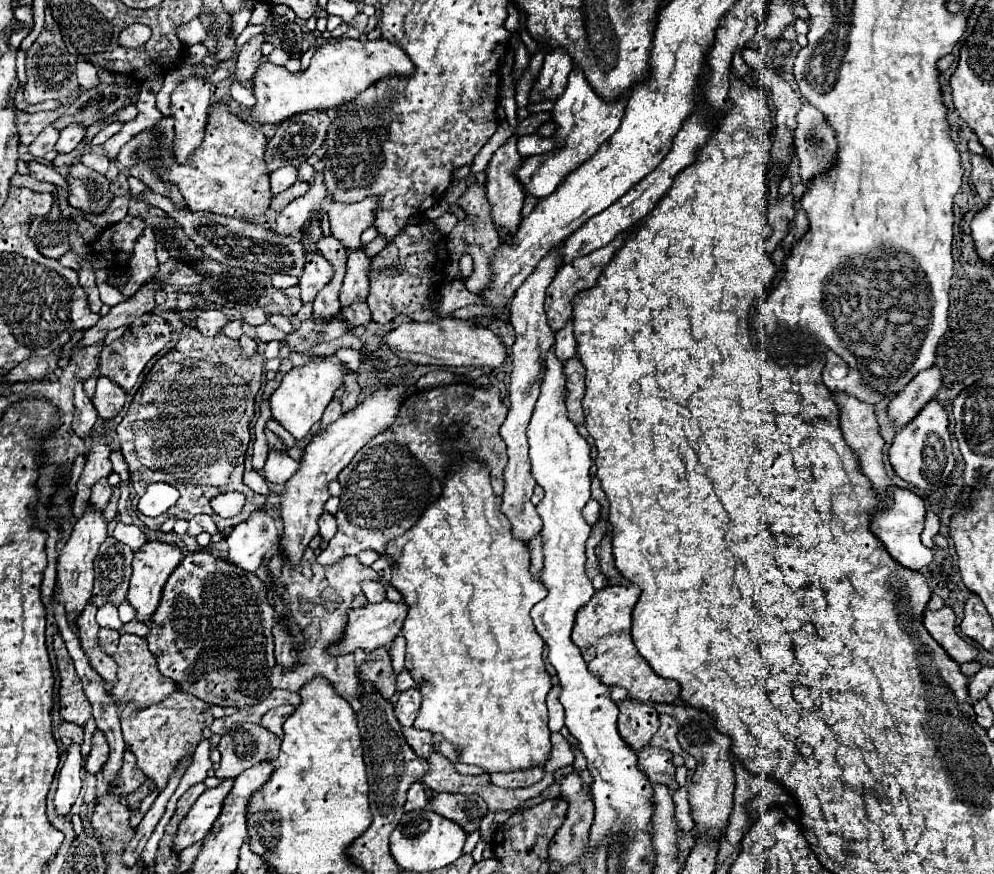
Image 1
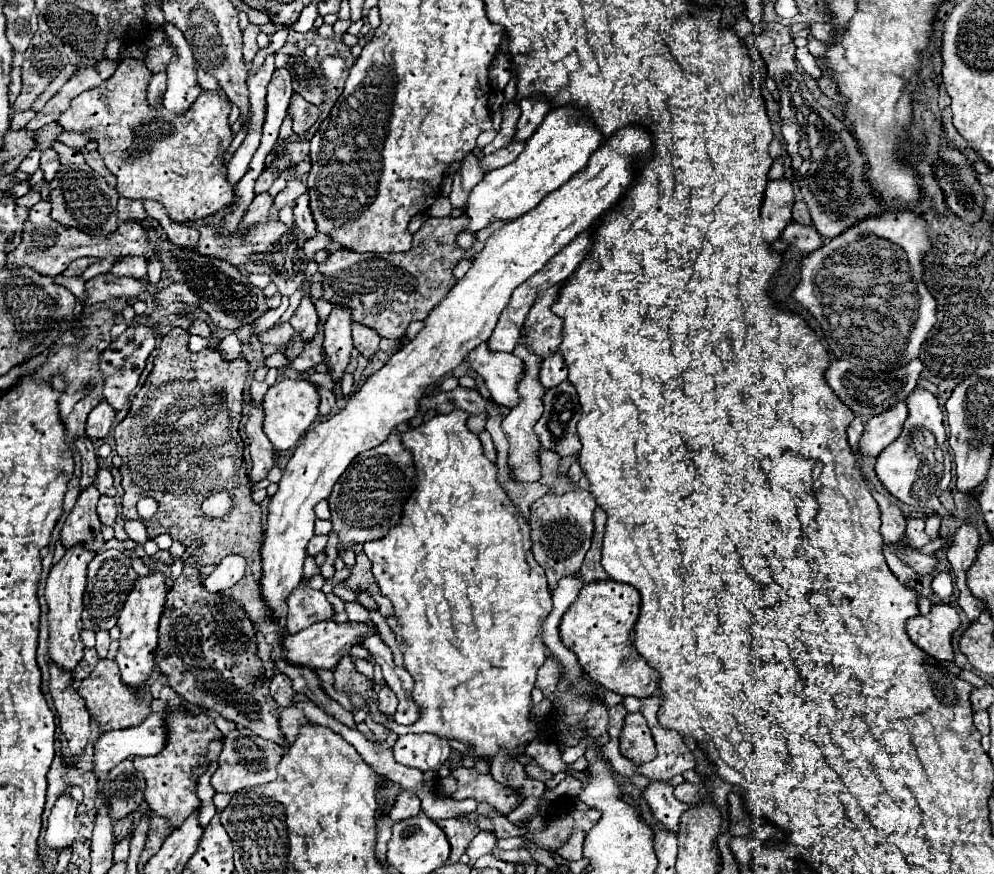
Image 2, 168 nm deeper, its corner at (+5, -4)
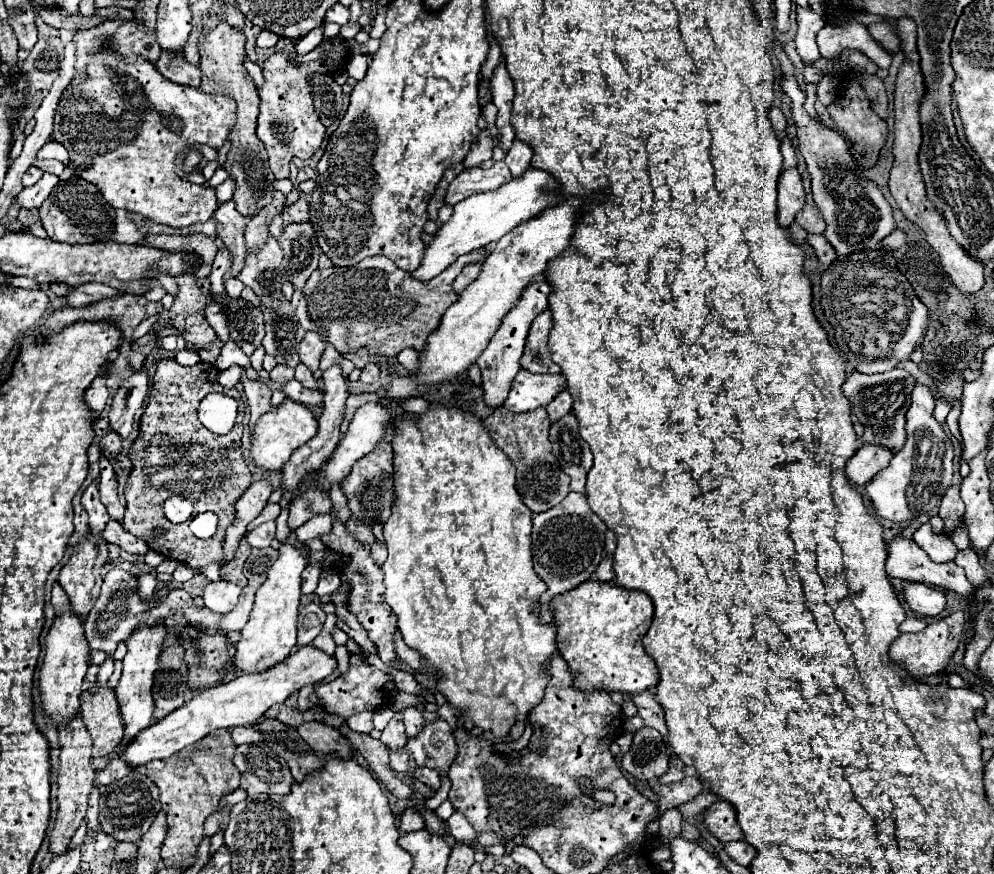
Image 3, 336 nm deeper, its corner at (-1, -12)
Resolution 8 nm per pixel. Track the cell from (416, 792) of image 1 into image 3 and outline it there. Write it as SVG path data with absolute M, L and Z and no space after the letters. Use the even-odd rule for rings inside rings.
M406 808L400 816L400 832L414 832L414 830L422 830L424 828L424 818L416 808Z

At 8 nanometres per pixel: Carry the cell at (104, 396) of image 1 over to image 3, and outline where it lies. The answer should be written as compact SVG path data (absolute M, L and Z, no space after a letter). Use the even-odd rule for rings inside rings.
M108 432L108 434L102 438L100 448L102 448L102 454L104 454L108 460L114 460L114 458L118 458L118 454L122 452L122 440L120 440L120 436L116 436L116 432Z

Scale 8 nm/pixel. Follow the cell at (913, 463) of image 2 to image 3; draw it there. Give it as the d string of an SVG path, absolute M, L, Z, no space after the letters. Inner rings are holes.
M916 382L912 390L910 412L906 416L908 440L904 448L892 458L890 466L866 486L866 496L870 498L876 516L890 522L908 522L912 518L918 518L920 514L930 516L932 512L936 512L944 492L950 488L954 448L948 434L932 416L934 406L936 402L932 392L924 384Z

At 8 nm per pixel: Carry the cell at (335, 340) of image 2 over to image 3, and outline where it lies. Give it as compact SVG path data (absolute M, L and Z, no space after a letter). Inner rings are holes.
M334 364L334 366L330 366L330 368L324 372L322 382L324 382L324 398L322 398L322 412L320 412L320 416L316 418L316 420L318 420L318 434L316 434L308 444L300 446L300 448L292 454L292 458L288 460L288 464L284 466L284 470L282 470L282 492L294 494L294 492L300 488L304 476L316 472L316 470L328 460L328 456L330 456L330 454L334 452L334 448L336 448L336 442L338 442L340 436L342 436L342 434L340 434L340 424L342 424L342 418L344 418L344 402L346 402L346 398L348 398L348 388L346 388L348 380L342 376L342 368L340 368L338 364Z

